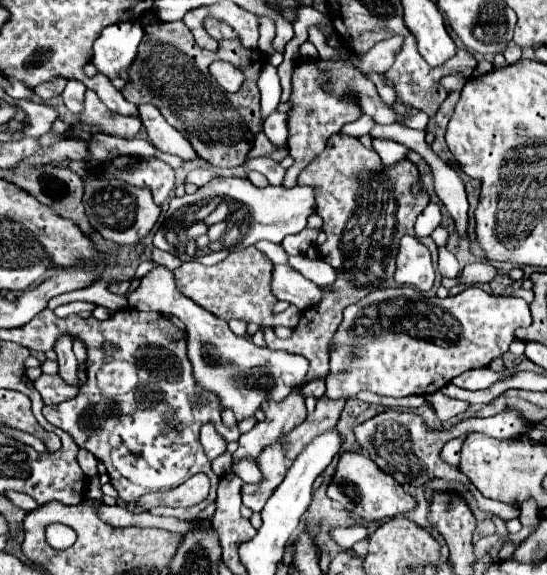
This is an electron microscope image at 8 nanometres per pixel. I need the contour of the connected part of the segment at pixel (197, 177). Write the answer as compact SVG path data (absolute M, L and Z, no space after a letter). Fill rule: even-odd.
M195 169L195 171L191 171L191 173L187 175L185 183L193 183L193 185L201 187L201 185L205 185L207 181L211 181L213 177L217 177L217 173L213 173L213 171L205 171L205 169Z

